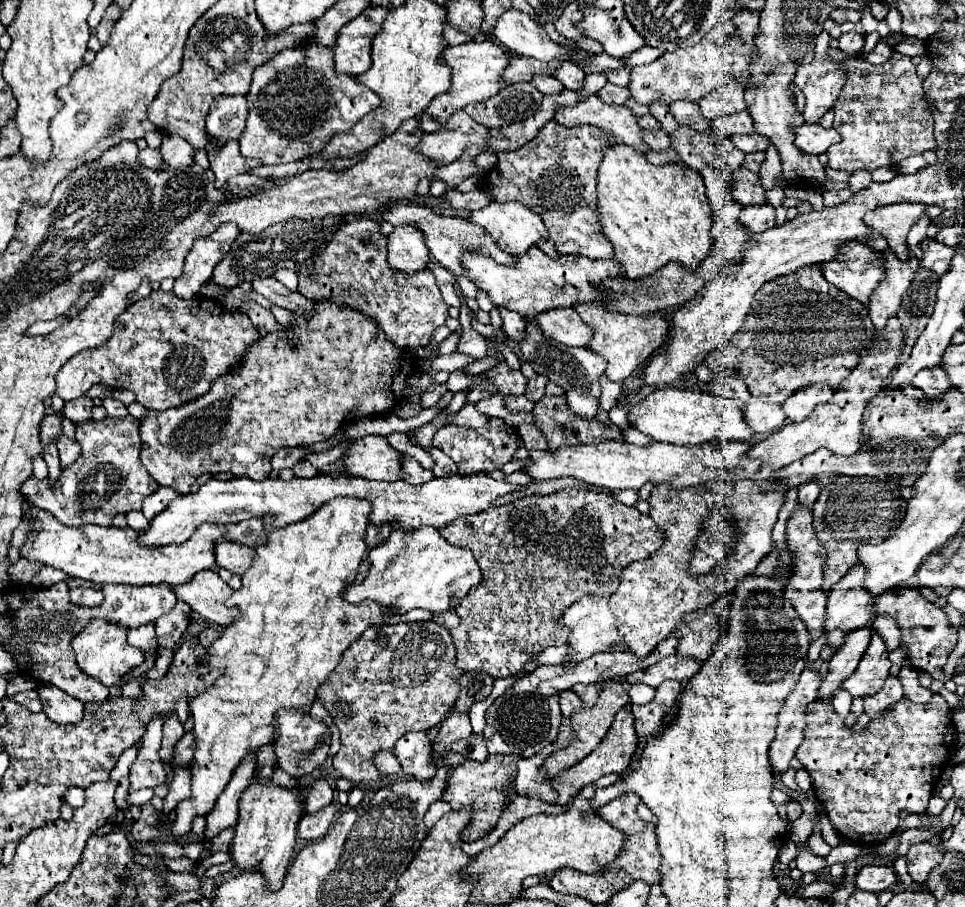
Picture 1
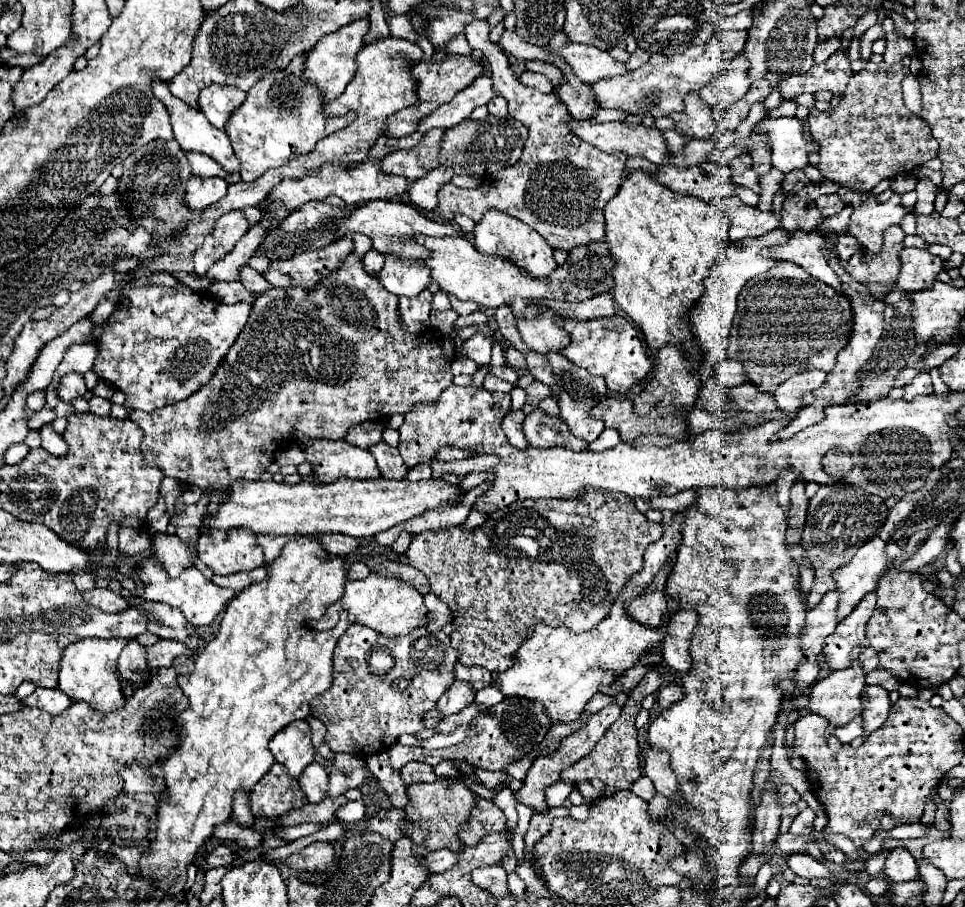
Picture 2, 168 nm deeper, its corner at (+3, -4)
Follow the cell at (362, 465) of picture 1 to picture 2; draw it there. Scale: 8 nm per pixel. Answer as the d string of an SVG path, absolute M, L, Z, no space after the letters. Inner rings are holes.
M313 439L303 443L307 449L307 461L313 463L313 475L323 481L335 481L335 477L349 477L349 479L377 479L379 467L375 457L367 449L355 449L355 445L347 445L347 441L329 441L329 439Z

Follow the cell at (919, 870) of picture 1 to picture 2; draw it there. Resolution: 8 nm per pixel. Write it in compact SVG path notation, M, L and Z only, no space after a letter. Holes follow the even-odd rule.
M897 847L891 851L891 855L885 861L883 873L893 883L905 883L905 881L917 881L919 879L919 865L911 857L911 853L903 847Z

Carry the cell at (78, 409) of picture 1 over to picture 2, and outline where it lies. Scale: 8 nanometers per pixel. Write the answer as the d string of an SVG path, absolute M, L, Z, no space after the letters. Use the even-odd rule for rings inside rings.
M69 373L65 377L61 377L61 385L57 389L57 395L63 403L73 403L77 397L83 397L87 393L85 381L81 373Z

